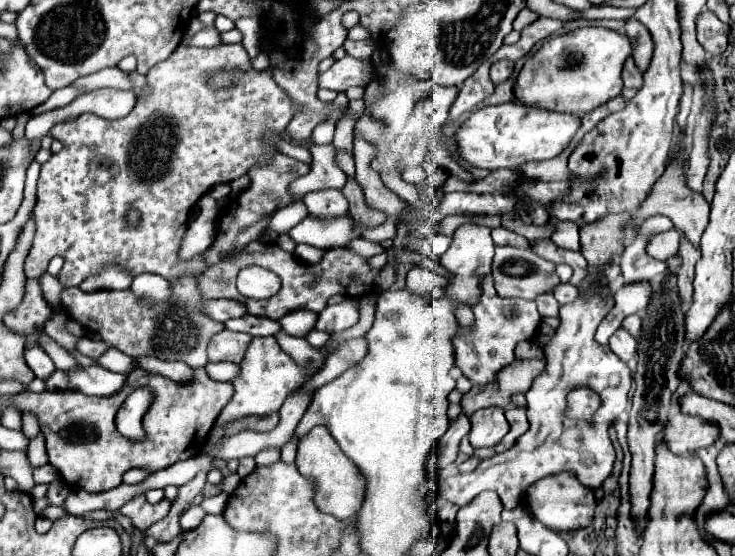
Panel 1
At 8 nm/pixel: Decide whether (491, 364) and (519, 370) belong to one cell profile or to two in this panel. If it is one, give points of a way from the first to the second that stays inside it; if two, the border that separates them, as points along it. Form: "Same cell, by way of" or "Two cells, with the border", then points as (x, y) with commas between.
Two cells, with the border (473, 385), (485, 385), (496, 382), (497, 374), (501, 370), (503, 370), (503, 368), (510, 366), (516, 359)

